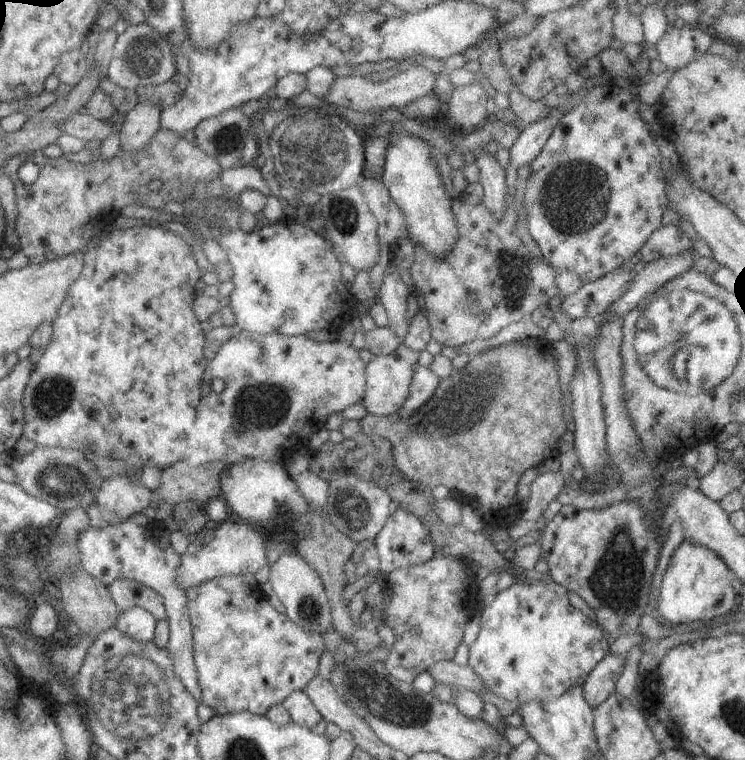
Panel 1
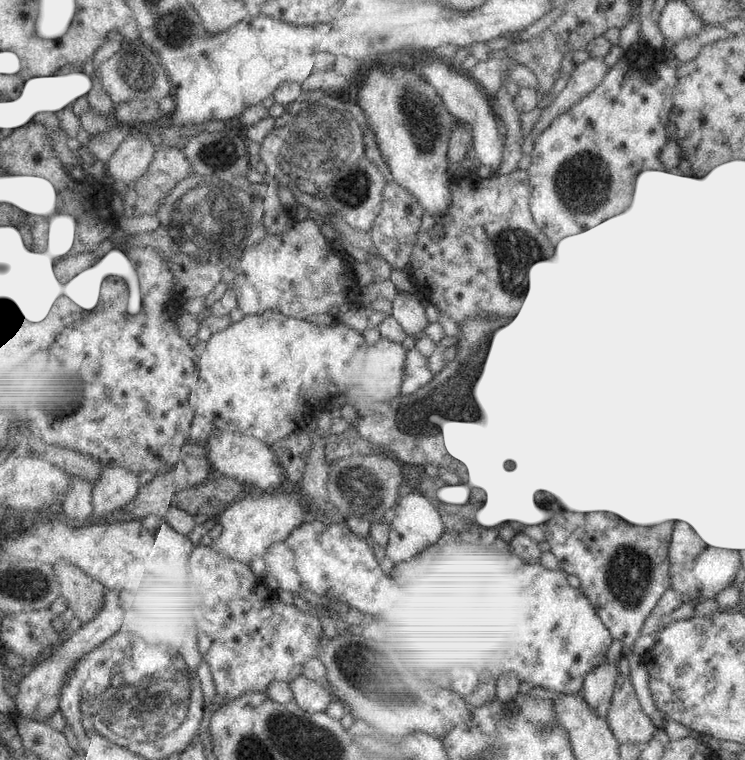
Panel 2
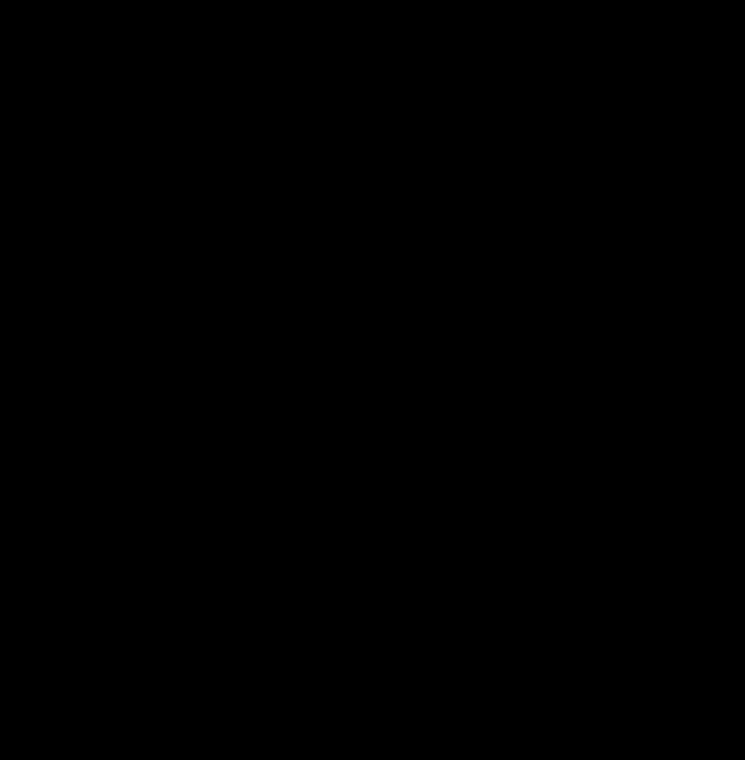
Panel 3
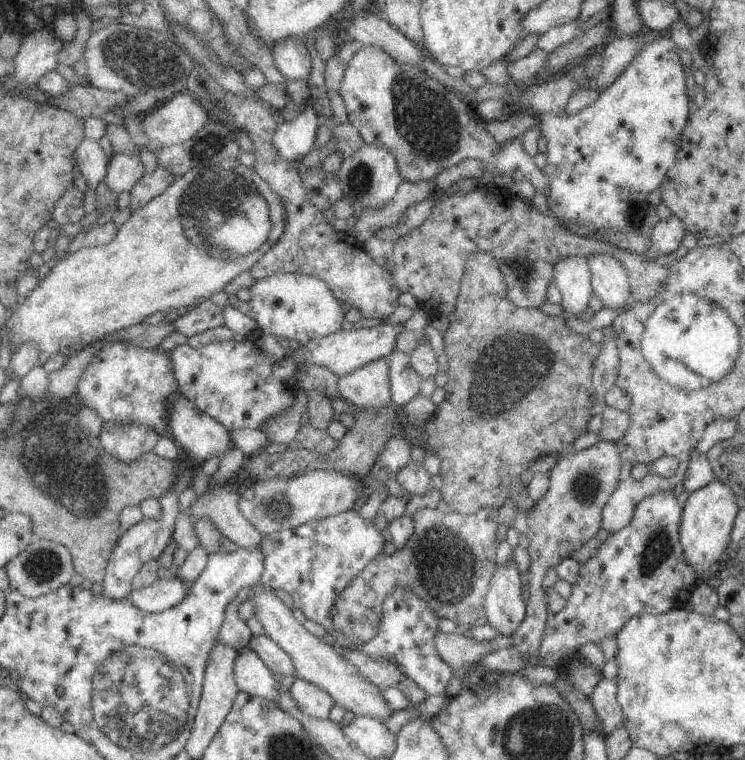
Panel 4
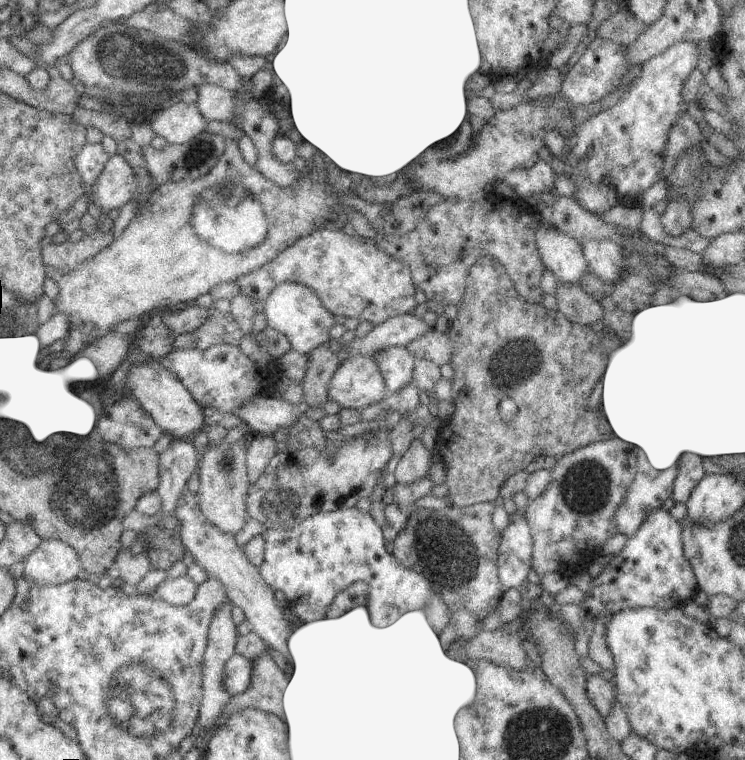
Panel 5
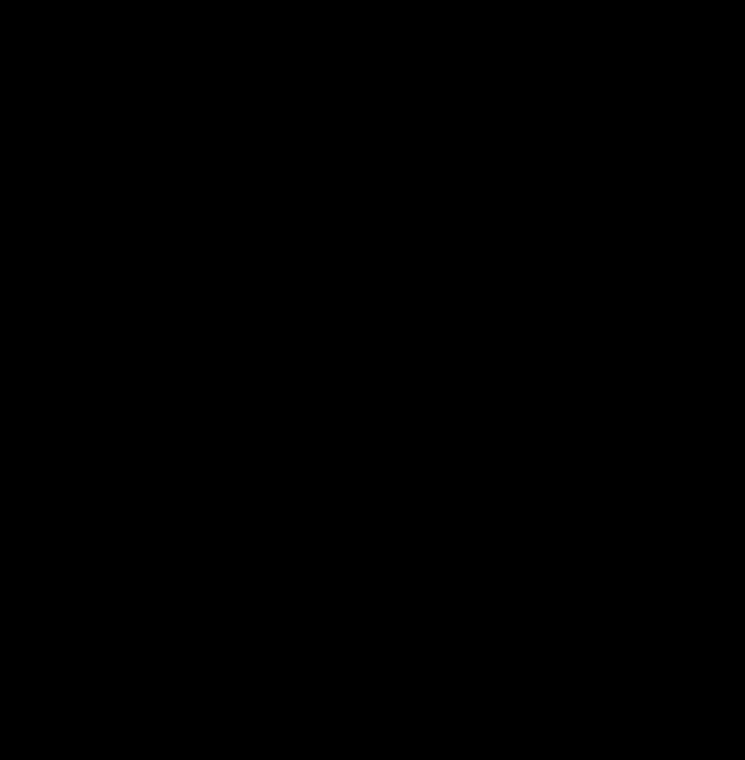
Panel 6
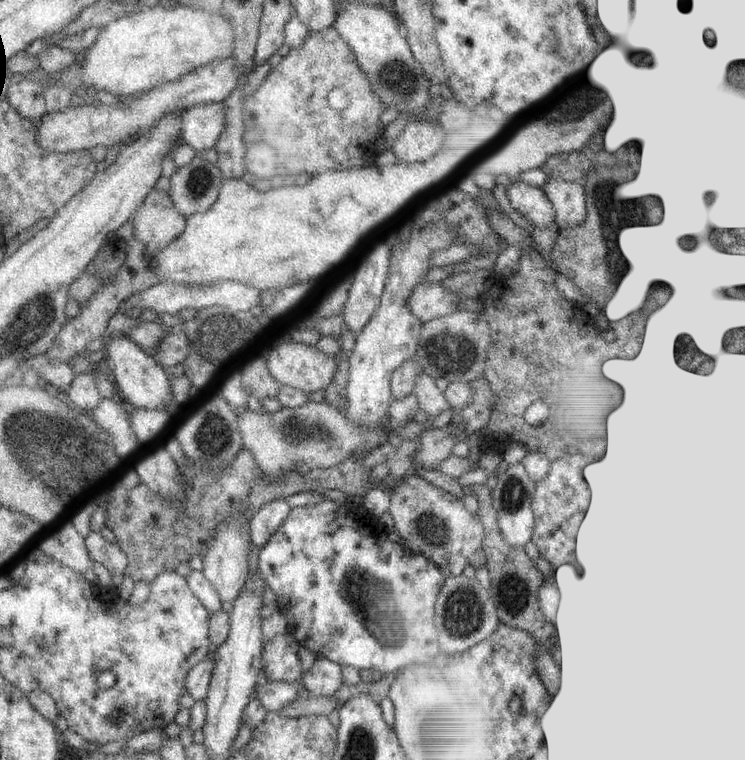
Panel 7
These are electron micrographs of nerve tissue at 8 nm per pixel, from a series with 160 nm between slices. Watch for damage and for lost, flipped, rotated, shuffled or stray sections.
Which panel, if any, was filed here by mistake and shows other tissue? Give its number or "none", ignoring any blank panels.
none

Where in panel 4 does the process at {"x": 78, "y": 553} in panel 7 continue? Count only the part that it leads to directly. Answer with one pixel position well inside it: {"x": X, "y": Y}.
{"x": 44, "y": 566}

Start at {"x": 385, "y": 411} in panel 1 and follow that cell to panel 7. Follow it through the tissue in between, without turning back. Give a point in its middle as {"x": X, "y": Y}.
{"x": 304, "y": 369}

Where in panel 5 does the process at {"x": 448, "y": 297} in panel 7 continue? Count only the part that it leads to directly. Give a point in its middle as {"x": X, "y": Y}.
{"x": 397, "y": 332}

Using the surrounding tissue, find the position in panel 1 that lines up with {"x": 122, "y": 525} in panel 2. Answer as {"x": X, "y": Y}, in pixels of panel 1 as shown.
{"x": 126, "y": 513}

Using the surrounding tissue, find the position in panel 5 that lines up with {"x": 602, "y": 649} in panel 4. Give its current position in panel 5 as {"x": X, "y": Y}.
{"x": 602, "y": 649}

